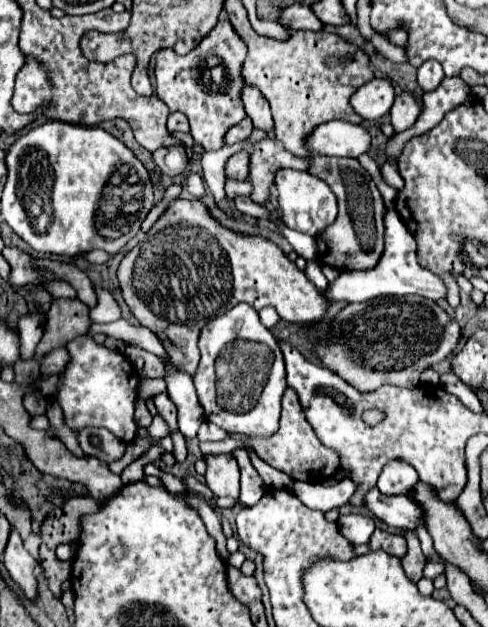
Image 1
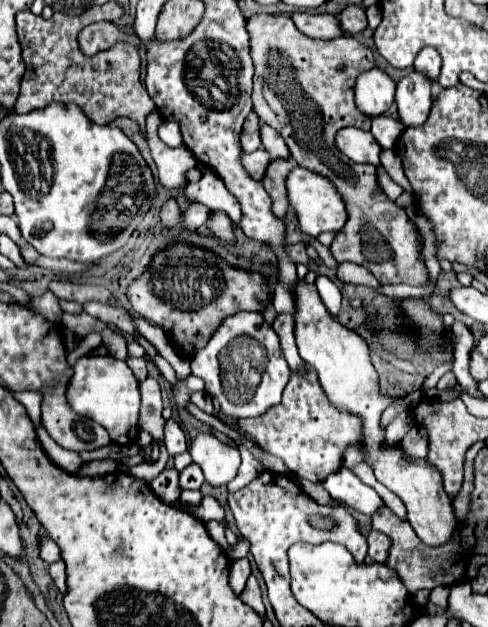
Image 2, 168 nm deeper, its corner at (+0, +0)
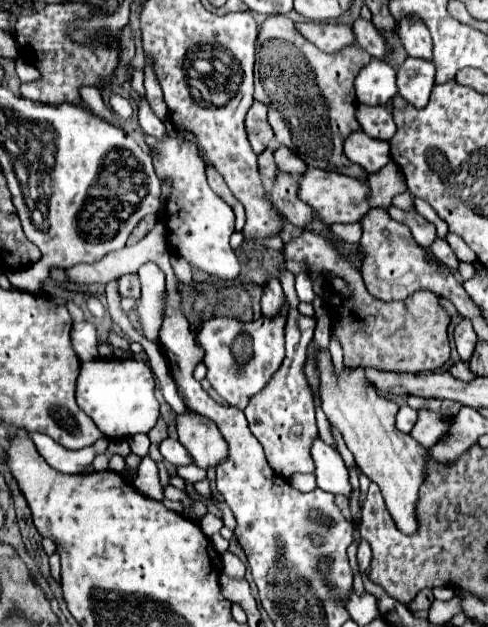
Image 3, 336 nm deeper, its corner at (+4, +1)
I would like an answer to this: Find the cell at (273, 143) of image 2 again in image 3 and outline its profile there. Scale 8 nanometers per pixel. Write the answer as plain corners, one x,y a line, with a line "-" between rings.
279,145
275,151
273,151
273,157
275,157
275,163
279,167
279,171
285,171
285,173
293,173
293,175
301,175
307,167
305,163
293,153
289,151
287,147

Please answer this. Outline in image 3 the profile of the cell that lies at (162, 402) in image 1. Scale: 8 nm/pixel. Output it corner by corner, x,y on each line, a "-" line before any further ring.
173,437
163,439
161,445
159,445
159,449
161,449
161,455
169,463
173,463
173,465
187,465
187,463
191,463
191,457
189,457
187,449
177,439
173,439

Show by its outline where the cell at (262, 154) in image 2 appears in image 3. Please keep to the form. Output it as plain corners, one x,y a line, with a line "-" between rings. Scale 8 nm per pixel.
265,149
263,153
259,153
259,173
267,179
273,179
277,177
277,165
273,161
273,151
271,149

